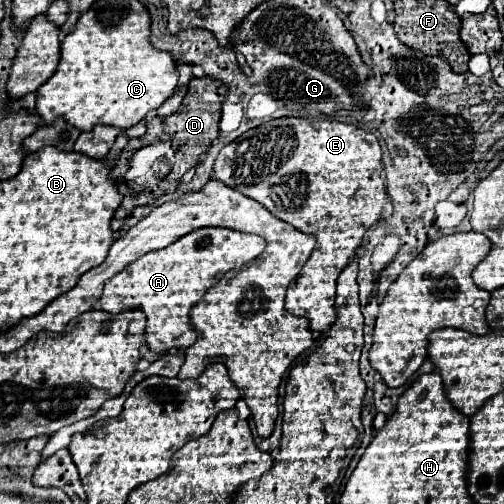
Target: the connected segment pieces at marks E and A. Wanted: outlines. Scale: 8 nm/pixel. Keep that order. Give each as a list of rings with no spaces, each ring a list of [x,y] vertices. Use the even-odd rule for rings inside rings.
[[[282,117],[266,125],[248,129],[240,139],[228,143],[214,161],[214,177],[228,187],[248,195],[264,205],[278,219],[294,225],[298,231],[312,233],[318,247],[302,267],[298,279],[286,291],[286,309],[298,317],[310,319],[312,331],[328,331],[336,321],[334,283],[336,277],[354,259],[366,231],[384,219],[384,207],[390,195],[384,185],[382,151],[374,133],[332,119],[296,119]]]
[[[196,229],[166,249],[146,253],[124,271],[108,279],[100,297],[100,307],[110,313],[142,309],[148,319],[144,333],[146,343],[154,353],[162,353],[172,347],[190,347],[196,341],[196,333],[190,325],[190,309],[220,281],[222,275],[254,261],[264,251],[264,245],[266,241],[262,237],[234,229]]]

